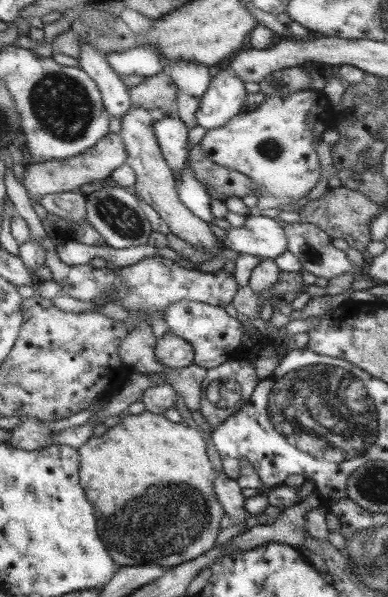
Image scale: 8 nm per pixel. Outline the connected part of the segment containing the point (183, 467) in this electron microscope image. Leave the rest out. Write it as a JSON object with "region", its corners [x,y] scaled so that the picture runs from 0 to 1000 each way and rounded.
{"region":[[[369,688],[356,695],[325,693],[314,705],[302,712],[276,719],[265,729],[255,732],[237,730],[201,754],[204,760],[204,811],[216,817],[216,826],[229,843],[237,846],[245,861],[245,876],[250,896],[276,923],[281,935],[304,948],[369,948],[399,945],[420,951],[438,951],[461,943],[487,940],[513,930],[541,923],[554,911],[554,903],[564,888],[564,873],[577,863],[570,844],[562,841],[549,822],[552,782],[539,774],[531,760],[531,745],[521,739],[521,732],[503,719],[482,715],[469,709],[446,709],[420,700],[418,695],[399,695],[379,688]]]}

